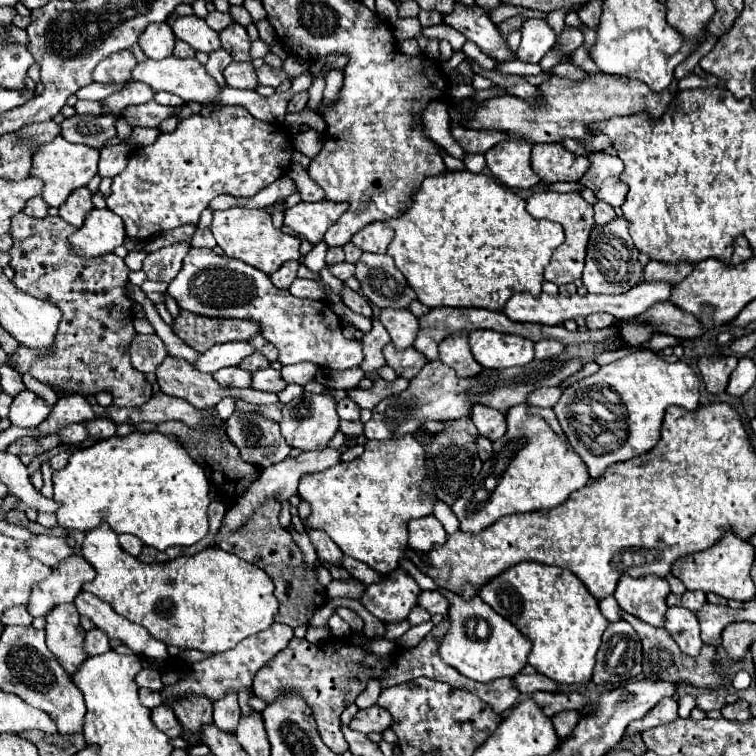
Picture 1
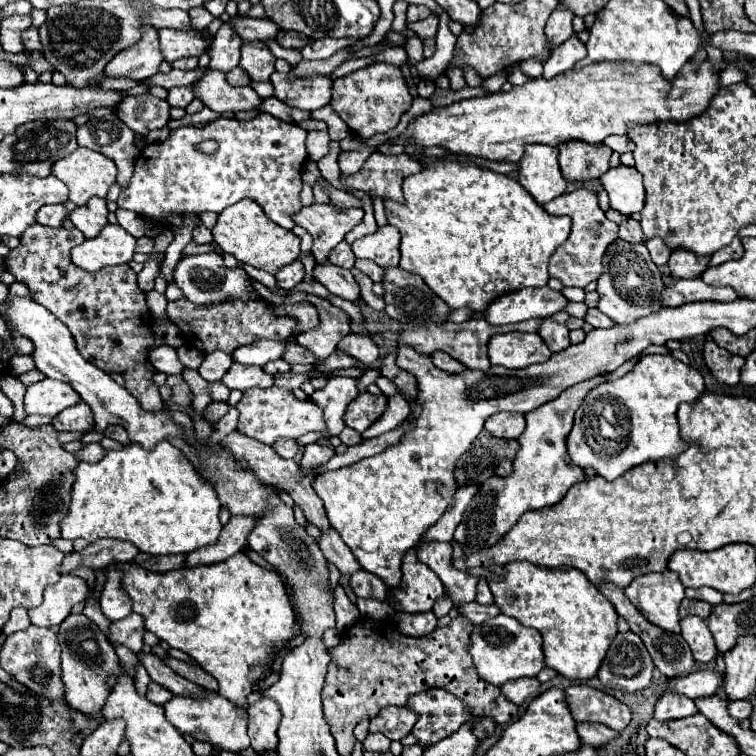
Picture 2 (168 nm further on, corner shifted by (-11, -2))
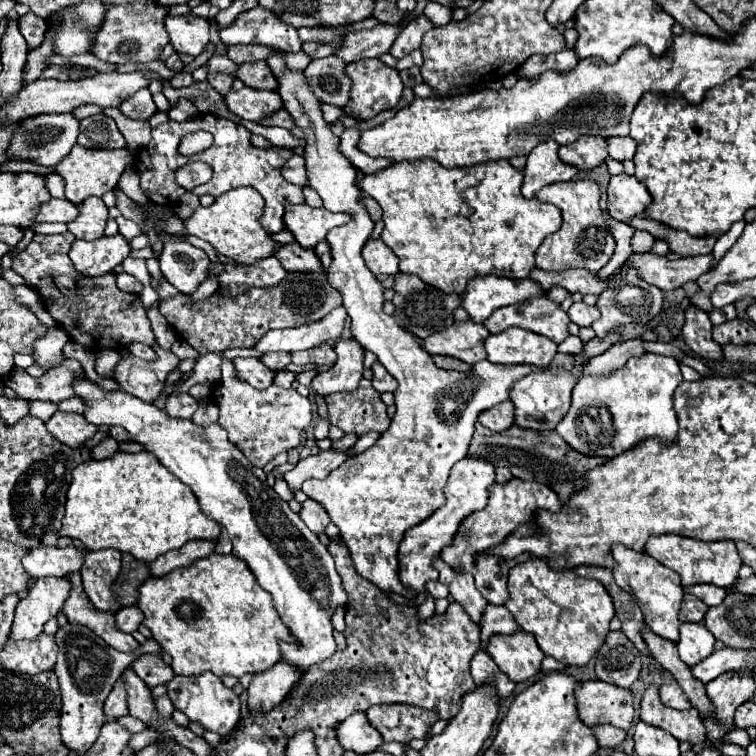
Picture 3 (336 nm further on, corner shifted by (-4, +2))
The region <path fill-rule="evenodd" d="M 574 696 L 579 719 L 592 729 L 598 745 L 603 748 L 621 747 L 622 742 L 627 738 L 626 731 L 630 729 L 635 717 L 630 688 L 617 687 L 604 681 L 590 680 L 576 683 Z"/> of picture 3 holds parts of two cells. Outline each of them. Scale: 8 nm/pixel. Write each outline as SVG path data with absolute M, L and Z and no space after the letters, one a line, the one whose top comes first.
M590 680L576 683L574 696L579 719L588 727L607 724L625 732L630 729L635 717L630 688Z
M601 724L592 726L590 729L592 729L598 745L603 748L621 747L622 742L627 738L624 729L613 727L613 725Z

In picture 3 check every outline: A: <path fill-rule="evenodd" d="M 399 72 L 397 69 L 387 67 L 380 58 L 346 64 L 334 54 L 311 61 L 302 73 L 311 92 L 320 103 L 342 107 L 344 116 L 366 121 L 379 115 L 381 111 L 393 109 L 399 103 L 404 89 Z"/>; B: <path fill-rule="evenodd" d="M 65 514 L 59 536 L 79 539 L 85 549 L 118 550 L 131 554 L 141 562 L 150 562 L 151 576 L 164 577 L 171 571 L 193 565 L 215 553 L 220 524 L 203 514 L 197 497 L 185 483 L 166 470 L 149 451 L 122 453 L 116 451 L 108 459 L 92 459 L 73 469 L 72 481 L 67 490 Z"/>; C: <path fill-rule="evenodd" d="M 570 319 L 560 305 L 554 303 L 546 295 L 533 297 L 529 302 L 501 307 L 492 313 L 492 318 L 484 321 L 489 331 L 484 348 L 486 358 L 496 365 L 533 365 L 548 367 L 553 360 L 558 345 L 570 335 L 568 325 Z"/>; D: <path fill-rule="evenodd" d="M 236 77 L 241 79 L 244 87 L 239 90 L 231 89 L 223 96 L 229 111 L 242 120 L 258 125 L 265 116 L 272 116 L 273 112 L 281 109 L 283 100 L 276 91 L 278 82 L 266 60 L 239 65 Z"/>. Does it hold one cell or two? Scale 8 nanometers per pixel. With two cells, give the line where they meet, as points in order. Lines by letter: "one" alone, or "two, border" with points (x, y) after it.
A: two, border (346, 64), (343, 70), (351, 82), (351, 90), (349, 98), (342, 108)
B: two, border (216, 538), (193, 538), (176, 549), (168, 550), (150, 562)
C: two, border (490, 334), (507, 327), (526, 328), (542, 336), (547, 336), (557, 346)
D: two, border (244, 86), (260, 89), (275, 90)

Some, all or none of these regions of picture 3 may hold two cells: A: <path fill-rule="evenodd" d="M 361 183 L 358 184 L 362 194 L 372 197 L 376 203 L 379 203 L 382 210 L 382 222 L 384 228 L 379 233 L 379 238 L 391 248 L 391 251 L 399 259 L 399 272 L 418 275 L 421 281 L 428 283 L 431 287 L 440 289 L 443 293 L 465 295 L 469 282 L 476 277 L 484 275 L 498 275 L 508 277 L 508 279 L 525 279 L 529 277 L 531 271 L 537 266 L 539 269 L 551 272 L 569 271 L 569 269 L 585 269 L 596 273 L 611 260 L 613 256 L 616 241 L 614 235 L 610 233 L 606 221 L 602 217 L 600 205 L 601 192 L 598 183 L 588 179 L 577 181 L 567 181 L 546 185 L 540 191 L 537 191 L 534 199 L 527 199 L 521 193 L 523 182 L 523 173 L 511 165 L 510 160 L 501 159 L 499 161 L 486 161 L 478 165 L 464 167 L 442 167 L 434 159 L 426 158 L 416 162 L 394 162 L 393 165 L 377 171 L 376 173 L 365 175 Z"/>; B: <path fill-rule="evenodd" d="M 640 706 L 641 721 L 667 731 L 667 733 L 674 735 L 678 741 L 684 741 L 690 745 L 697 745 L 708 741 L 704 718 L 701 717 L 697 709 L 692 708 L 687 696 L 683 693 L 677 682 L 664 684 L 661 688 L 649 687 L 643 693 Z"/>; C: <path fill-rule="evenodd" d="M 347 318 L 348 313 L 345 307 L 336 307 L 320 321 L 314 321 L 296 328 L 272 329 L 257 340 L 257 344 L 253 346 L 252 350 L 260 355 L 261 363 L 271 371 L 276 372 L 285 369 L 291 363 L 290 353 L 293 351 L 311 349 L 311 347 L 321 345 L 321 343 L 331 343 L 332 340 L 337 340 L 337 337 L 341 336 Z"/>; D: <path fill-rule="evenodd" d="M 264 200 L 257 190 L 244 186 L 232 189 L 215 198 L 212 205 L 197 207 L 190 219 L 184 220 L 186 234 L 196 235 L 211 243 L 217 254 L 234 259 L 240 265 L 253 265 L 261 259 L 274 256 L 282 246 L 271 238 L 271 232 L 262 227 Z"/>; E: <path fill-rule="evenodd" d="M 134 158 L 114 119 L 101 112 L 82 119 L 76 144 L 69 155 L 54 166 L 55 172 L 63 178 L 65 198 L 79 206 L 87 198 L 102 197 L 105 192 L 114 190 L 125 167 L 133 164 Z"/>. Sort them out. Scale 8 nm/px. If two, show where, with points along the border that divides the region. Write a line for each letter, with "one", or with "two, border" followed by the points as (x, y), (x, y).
A: two, border (535, 198), (554, 204), (561, 214), (560, 226), (549, 234), (534, 252), (536, 265)
B: two, border (659, 688), (658, 697), (666, 706), (678, 709), (691, 708)
C: two, border (289, 354), (286, 351), (274, 351), (266, 352), (260, 356)
D: one
E: two, border (76, 144), (90, 148), (125, 148)

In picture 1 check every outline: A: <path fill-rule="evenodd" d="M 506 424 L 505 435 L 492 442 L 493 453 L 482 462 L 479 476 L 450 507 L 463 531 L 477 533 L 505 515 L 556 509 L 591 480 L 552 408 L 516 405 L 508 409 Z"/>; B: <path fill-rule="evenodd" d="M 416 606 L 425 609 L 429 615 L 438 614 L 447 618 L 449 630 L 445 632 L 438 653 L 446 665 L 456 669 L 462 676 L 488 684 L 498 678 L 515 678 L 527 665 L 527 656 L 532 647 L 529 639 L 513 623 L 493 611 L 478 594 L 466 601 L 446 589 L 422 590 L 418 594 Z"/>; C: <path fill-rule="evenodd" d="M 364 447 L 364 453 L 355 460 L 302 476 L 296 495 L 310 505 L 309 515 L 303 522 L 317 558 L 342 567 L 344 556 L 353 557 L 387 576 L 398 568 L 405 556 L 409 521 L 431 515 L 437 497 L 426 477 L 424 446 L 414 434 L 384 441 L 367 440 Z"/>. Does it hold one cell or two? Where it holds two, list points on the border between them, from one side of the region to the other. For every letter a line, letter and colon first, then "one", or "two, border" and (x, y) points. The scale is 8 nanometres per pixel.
A: one
B: two, border (440, 590), (448, 602), (445, 616)
C: two, border (307, 528), (323, 531), (344, 555)

